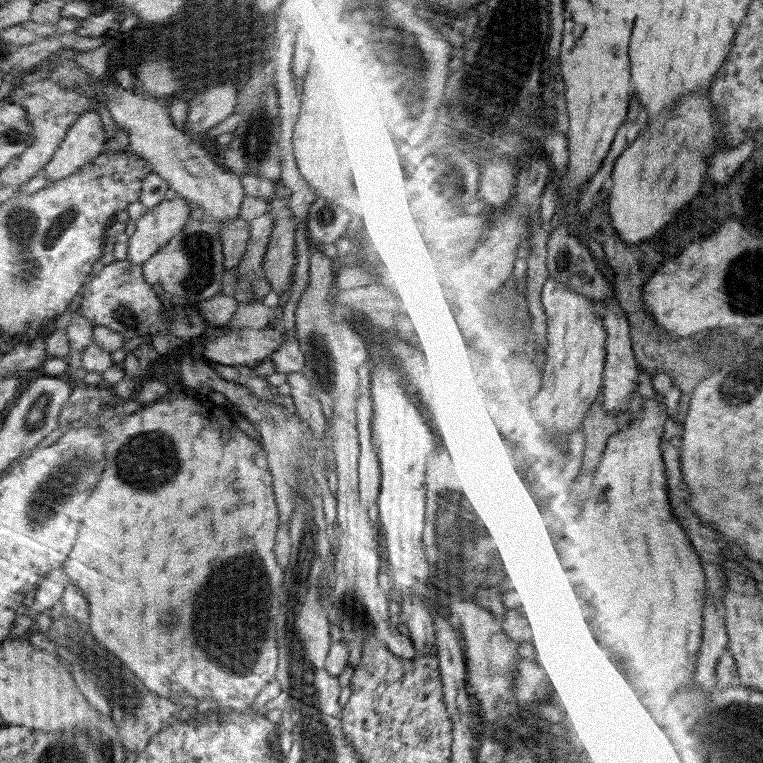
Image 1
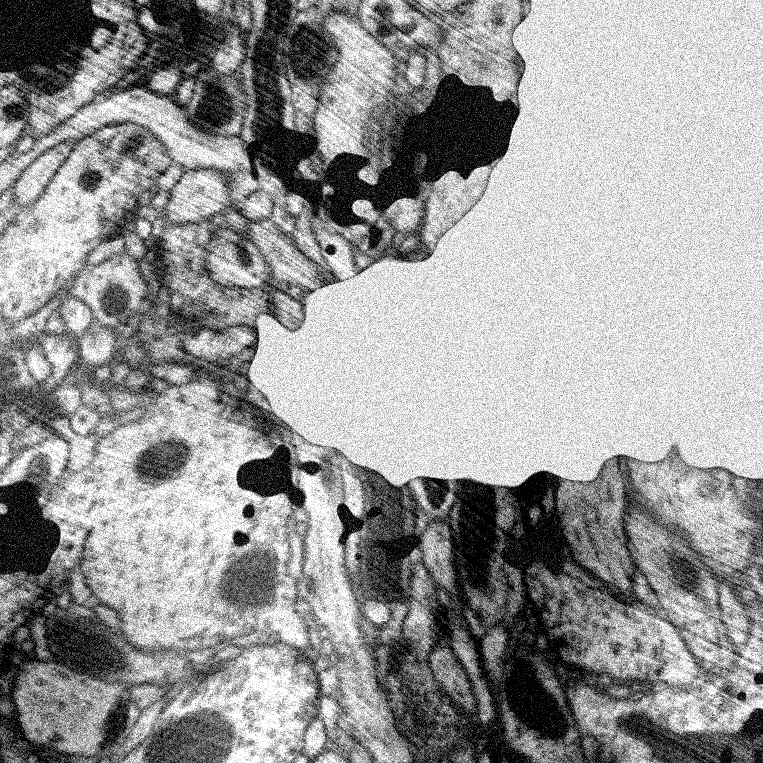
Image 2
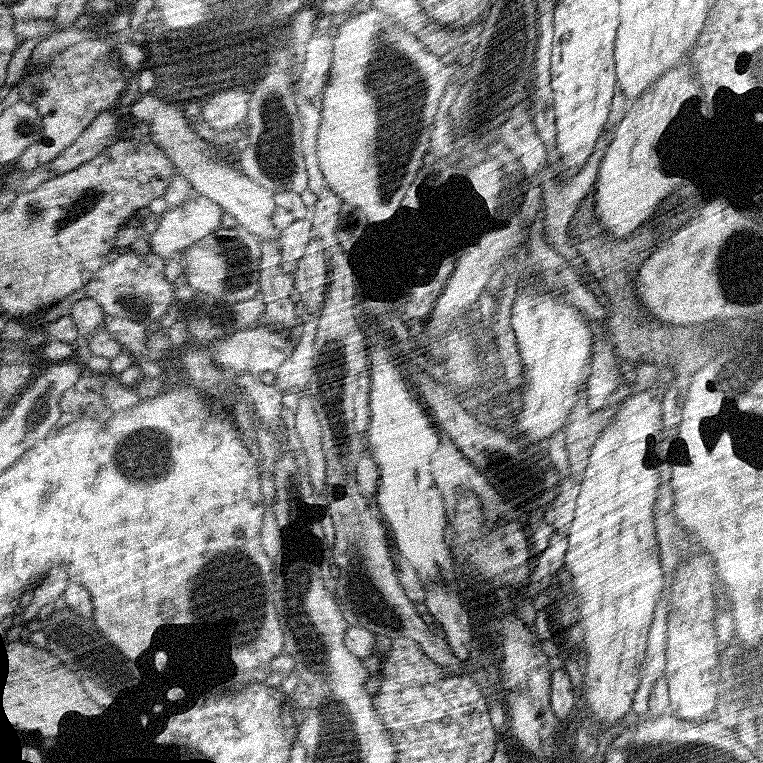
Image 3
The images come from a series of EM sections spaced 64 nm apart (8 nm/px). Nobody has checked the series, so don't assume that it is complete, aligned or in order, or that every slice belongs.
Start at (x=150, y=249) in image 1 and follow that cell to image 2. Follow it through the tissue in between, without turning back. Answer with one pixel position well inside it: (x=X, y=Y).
(x=201, y=194)

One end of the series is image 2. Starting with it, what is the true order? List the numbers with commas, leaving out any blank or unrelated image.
2, 3, 1

